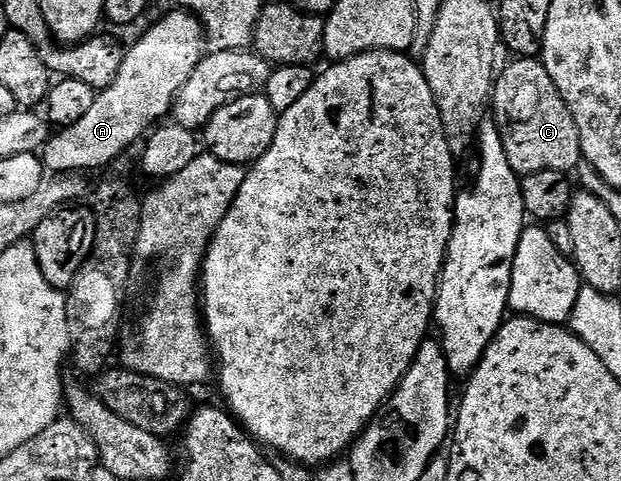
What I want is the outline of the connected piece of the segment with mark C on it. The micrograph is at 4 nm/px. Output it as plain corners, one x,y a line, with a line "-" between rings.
517,57
512,61
514,63
507,64
505,68
502,66
496,76
491,96
491,111
493,107
493,115
497,118
495,127
501,133
505,156
511,165
513,174
524,177
540,171
576,172
583,159
579,129
567,105
561,100
560,93
555,89
555,81
551,81
547,69
536,58

